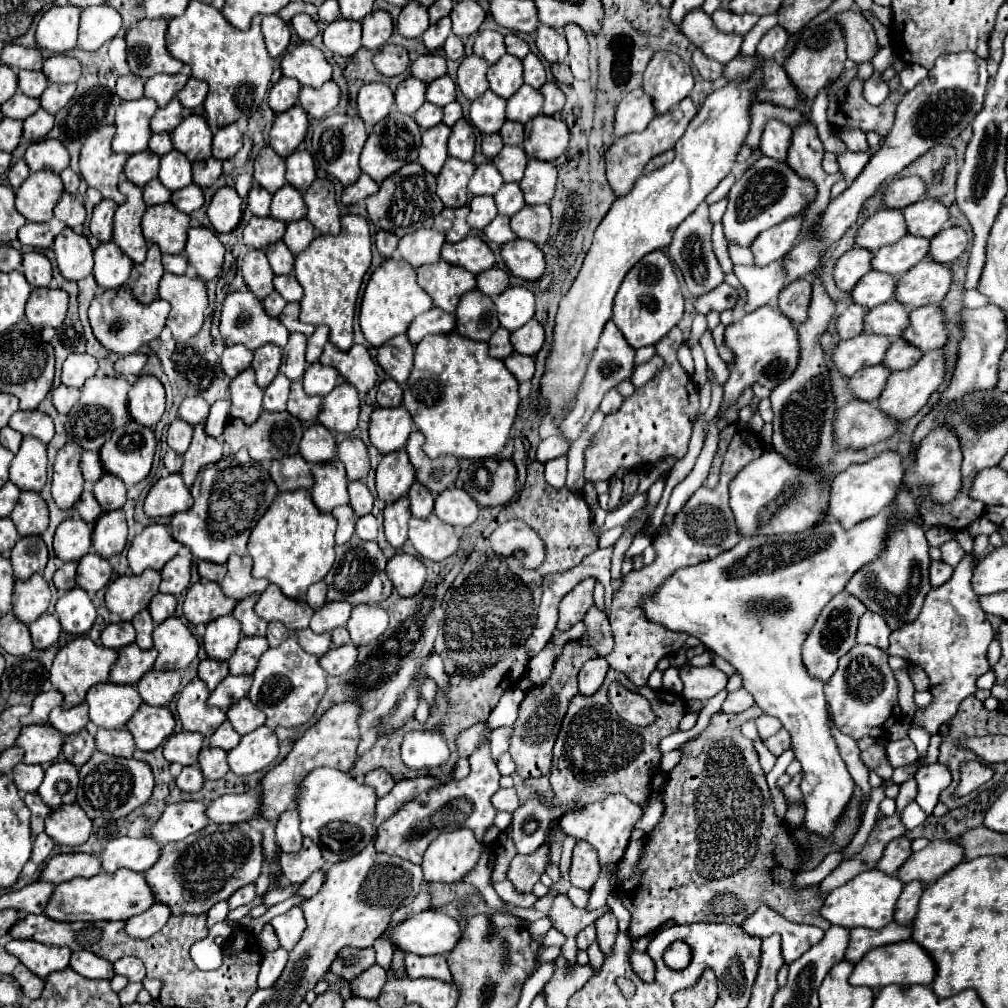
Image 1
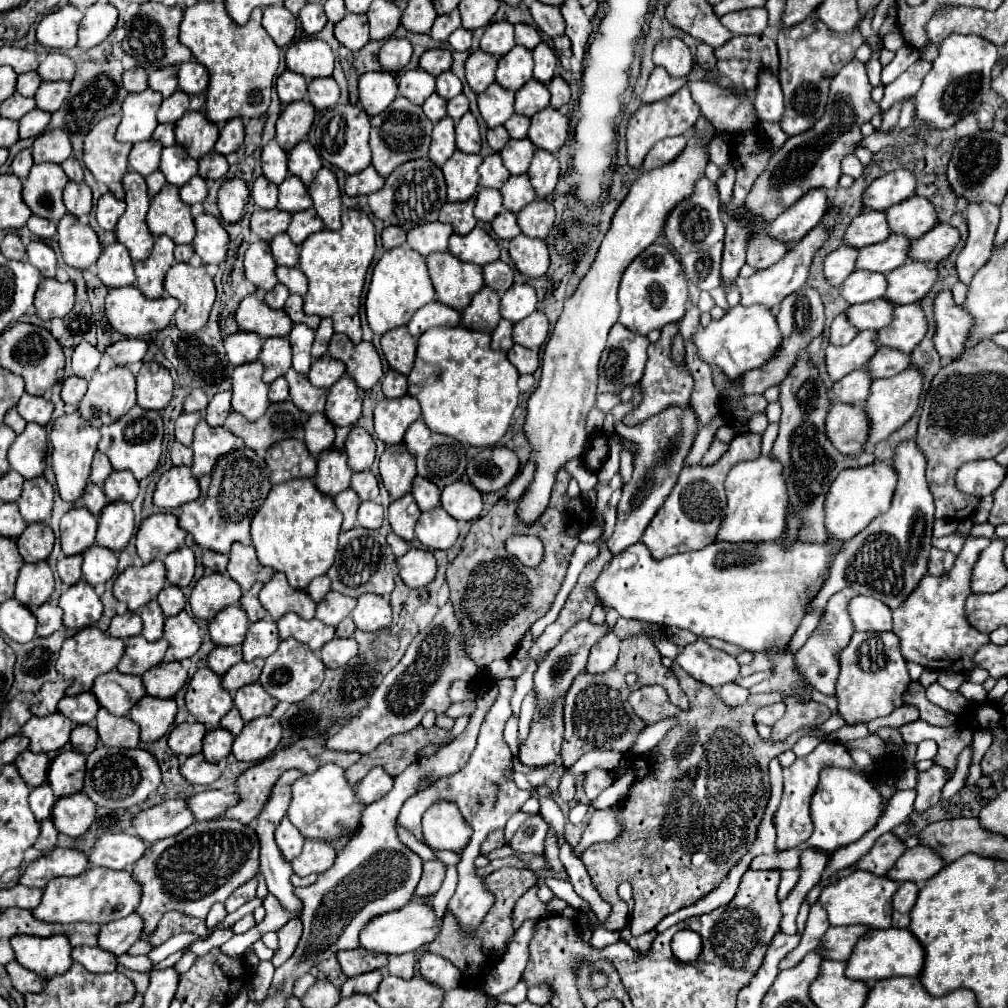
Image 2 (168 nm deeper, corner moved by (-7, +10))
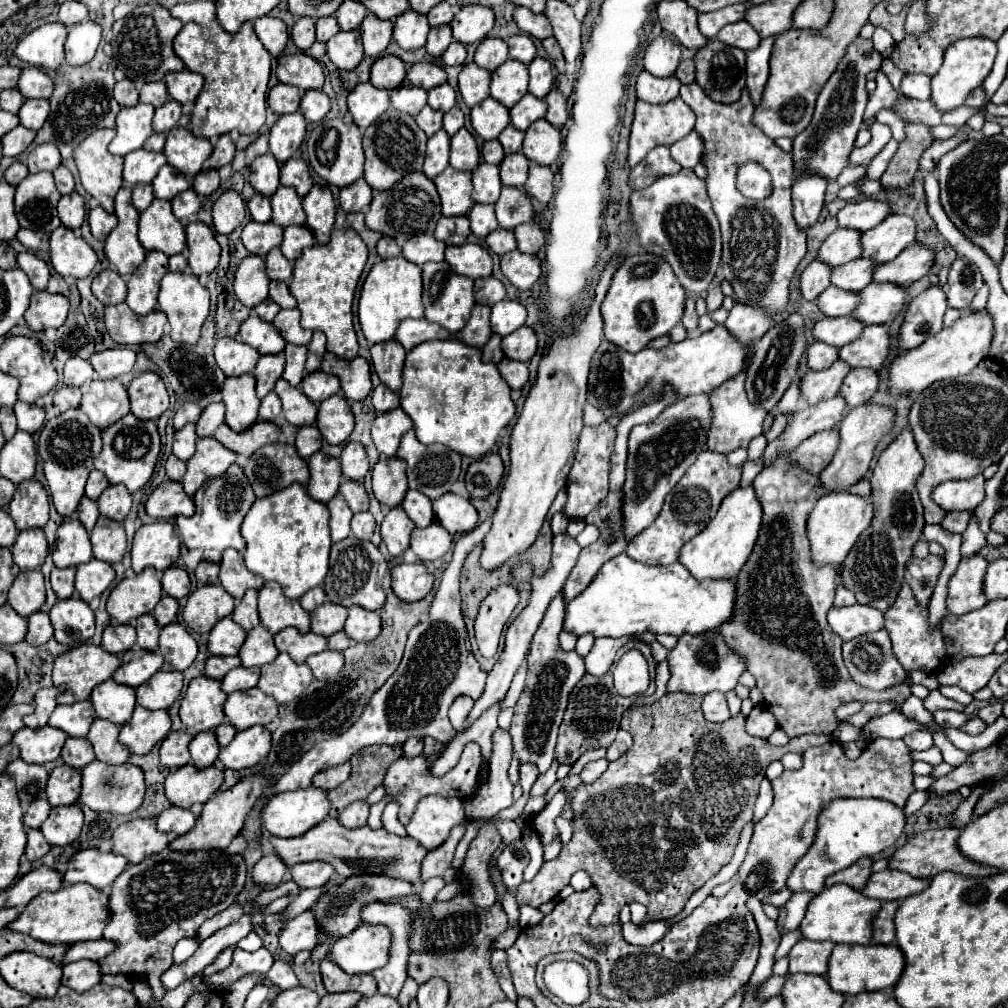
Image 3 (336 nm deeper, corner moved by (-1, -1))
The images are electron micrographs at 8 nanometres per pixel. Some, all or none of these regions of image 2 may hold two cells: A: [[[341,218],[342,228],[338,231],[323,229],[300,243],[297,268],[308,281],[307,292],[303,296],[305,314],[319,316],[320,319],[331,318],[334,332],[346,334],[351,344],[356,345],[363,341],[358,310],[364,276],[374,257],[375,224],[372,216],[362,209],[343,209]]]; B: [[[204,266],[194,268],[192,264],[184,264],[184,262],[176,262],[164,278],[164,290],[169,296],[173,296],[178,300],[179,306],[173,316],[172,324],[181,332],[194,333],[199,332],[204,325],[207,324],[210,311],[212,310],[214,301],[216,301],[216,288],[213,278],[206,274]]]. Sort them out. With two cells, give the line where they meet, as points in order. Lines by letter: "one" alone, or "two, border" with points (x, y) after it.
A: one
B: one

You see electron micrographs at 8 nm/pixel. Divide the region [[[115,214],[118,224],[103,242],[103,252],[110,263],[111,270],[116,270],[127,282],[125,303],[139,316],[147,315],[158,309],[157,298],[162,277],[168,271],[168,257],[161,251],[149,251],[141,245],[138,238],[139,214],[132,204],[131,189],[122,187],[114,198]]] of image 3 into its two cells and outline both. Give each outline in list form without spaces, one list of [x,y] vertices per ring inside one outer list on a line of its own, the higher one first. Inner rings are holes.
[[[126,187],[119,189],[118,194],[114,198],[114,206],[118,224],[104,240],[103,252],[110,263],[111,270],[116,270],[122,278],[128,279],[135,272],[135,269],[139,268],[140,264],[143,264],[147,255],[146,249],[141,245],[138,238],[139,214],[133,208],[131,189]]]
[[[149,251],[139,268],[126,279],[125,303],[139,316],[158,309],[157,298],[162,277],[168,271],[168,257],[161,251]]]

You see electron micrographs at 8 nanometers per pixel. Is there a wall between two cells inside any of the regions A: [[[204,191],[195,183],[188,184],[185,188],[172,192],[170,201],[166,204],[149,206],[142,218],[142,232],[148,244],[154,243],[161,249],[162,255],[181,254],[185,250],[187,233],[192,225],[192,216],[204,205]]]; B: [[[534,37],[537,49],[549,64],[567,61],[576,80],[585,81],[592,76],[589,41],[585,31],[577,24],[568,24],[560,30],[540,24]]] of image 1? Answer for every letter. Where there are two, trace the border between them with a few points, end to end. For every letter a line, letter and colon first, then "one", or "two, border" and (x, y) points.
A: two, border (170, 200), (178, 209), (191, 216)
B: two, border (564, 29), (563, 34), (567, 43), (567, 60)

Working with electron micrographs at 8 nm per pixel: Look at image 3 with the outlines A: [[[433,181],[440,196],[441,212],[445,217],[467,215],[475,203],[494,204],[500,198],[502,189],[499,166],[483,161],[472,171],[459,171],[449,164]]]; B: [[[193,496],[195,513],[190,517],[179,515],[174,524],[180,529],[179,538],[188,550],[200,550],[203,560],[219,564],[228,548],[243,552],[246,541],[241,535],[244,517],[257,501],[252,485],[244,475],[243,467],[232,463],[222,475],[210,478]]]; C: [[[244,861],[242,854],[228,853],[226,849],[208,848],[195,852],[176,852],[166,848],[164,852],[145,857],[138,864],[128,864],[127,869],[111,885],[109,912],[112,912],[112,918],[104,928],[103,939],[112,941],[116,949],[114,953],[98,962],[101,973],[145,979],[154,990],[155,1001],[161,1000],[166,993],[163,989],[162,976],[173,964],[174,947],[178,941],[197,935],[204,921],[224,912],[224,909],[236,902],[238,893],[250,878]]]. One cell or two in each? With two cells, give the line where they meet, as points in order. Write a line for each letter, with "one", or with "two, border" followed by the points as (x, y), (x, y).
A: two, border (471, 171), (472, 191), (470, 196), (475, 202)
B: one
C: one

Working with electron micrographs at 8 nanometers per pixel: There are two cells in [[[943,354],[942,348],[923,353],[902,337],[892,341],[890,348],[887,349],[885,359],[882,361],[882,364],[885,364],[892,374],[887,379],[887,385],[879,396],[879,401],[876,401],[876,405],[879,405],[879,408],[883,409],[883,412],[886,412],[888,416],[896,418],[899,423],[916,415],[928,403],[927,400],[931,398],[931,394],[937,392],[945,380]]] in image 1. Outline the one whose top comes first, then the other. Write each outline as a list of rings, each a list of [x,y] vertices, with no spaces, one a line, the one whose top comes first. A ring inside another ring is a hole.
[[[899,337],[895,341],[892,341],[882,364],[885,364],[892,373],[895,373],[900,370],[912,368],[921,359],[923,354],[923,351],[920,351],[919,348],[907,342],[904,338]]]
[[[942,348],[924,352],[921,359],[912,368],[892,373],[887,379],[887,385],[879,396],[879,401],[876,401],[876,405],[879,405],[879,408],[883,409],[883,412],[886,412],[888,416],[896,418],[899,423],[916,415],[928,403],[927,400],[931,398],[931,394],[937,392],[945,380],[946,371],[943,354]]]

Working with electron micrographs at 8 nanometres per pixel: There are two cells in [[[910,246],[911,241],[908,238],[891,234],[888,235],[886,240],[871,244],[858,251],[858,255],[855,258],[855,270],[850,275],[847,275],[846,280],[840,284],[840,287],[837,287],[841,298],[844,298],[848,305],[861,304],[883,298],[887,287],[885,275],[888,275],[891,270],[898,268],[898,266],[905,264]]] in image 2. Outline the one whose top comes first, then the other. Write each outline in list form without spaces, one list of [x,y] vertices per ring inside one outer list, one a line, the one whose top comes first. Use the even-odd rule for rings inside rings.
[[[888,235],[886,240],[871,244],[858,251],[855,258],[855,270],[869,270],[888,275],[891,270],[907,261],[907,251],[911,241],[901,235]]]
[[[854,270],[837,289],[841,298],[848,305],[853,305],[883,298],[886,287],[885,275],[869,270]]]

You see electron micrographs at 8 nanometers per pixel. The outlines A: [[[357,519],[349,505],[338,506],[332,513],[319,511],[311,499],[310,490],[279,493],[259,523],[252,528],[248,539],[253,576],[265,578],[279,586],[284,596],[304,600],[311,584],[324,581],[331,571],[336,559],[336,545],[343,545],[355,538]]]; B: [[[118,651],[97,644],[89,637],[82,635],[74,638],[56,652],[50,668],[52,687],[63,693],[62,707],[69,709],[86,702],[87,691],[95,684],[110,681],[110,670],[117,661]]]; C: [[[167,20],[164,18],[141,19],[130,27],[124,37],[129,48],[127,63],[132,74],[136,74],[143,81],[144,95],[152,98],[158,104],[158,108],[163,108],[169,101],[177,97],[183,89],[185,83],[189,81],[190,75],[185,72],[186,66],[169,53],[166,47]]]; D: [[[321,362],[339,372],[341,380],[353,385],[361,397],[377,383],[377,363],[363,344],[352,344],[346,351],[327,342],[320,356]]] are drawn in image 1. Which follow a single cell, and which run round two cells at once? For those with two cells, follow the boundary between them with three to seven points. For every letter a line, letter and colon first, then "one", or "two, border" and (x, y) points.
A: two, border (332, 513), (337, 522), (334, 536), (336, 544)
B: one
C: two, border (184, 71), (172, 74), (159, 73), (145, 81)
D: one

